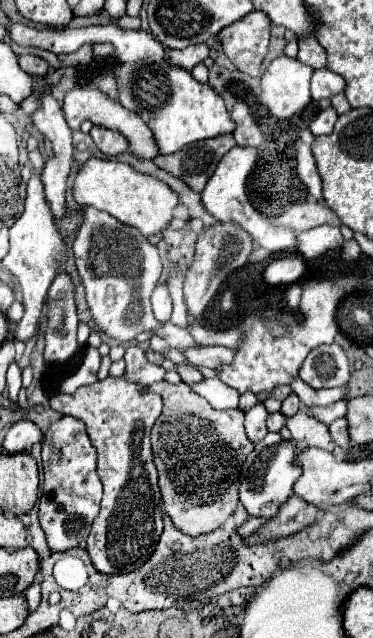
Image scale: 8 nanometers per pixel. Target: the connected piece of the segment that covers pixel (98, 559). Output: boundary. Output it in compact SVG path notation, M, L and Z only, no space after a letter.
M107 376L89 386L77 388L75 394L51 394L49 406L59 414L83 420L91 444L97 448L97 474L103 482L103 502L87 538L87 552L93 560L93 566L103 574L119 574L141 568L151 558L163 532L161 492L157 486L157 470L153 464L153 452L149 442L149 432L157 416L161 414L161 398L155 398L155 394L147 390L147 386L139 382L129 382L125 376Z

